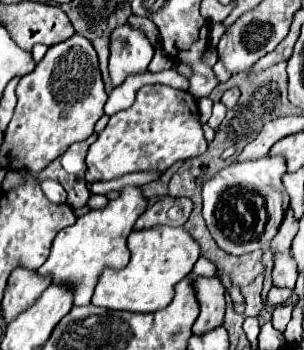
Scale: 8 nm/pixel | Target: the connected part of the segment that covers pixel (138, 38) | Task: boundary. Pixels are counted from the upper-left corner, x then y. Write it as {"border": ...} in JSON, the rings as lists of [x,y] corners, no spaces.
{"border":[[[122,25],[112,31],[110,41],[110,79],[114,87],[122,85],[126,77],[146,73],[152,61],[154,47],[142,31]]]}

